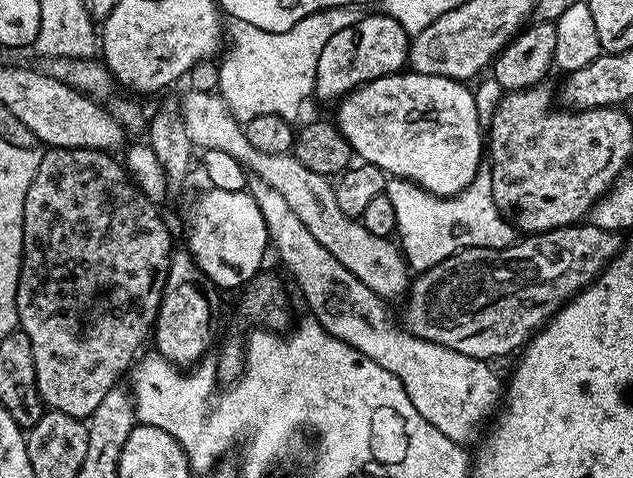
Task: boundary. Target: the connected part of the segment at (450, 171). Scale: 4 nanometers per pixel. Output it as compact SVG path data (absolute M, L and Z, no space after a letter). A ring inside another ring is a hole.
M408 70L406 73L396 73L394 75L386 75L380 79L374 79L368 83L360 85L355 91L350 91L348 95L344 95L339 107L339 119L337 118L337 126L341 129L341 133L349 141L352 152L362 162L372 163L386 171L388 176L396 179L407 179L411 183L416 183L419 187L427 190L429 195L438 195L446 197L448 195L459 195L464 189L471 186L471 182L475 180L475 176L480 174L481 167L479 162L485 159L485 127L479 124L479 107L475 104L475 95L470 91L466 82L458 79L450 79L449 77L441 77L440 75L421 75L417 71Z

